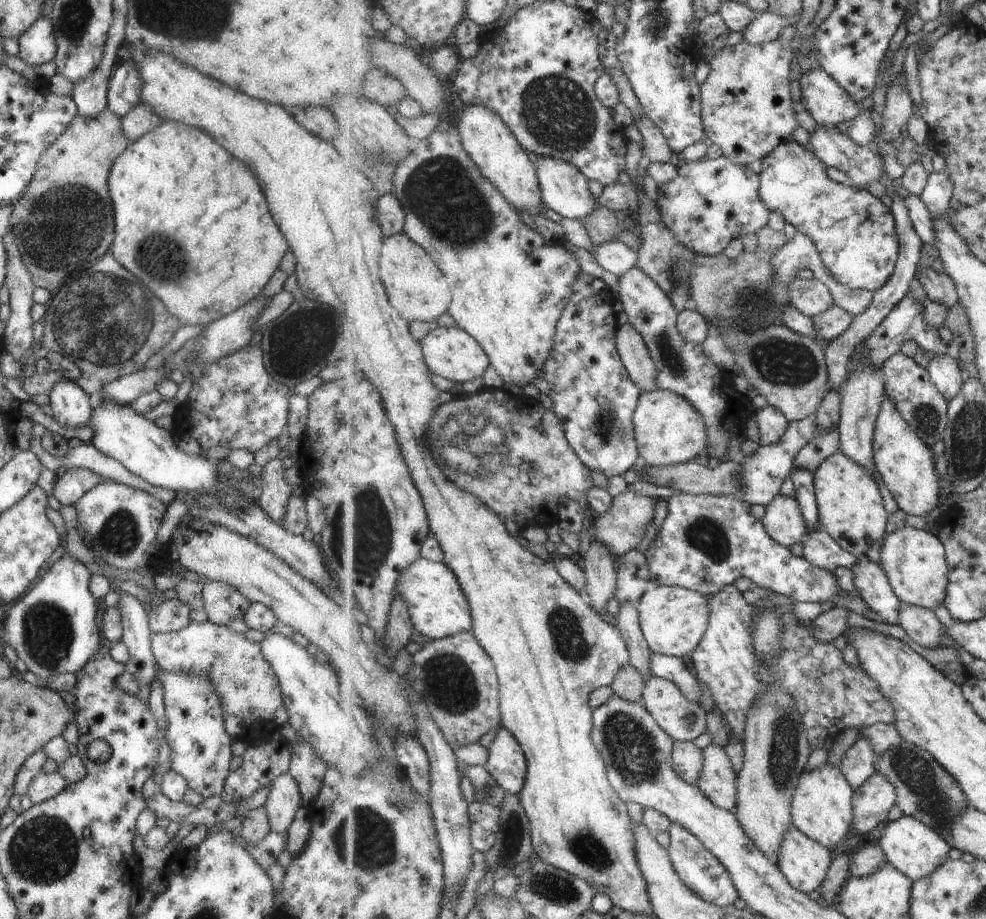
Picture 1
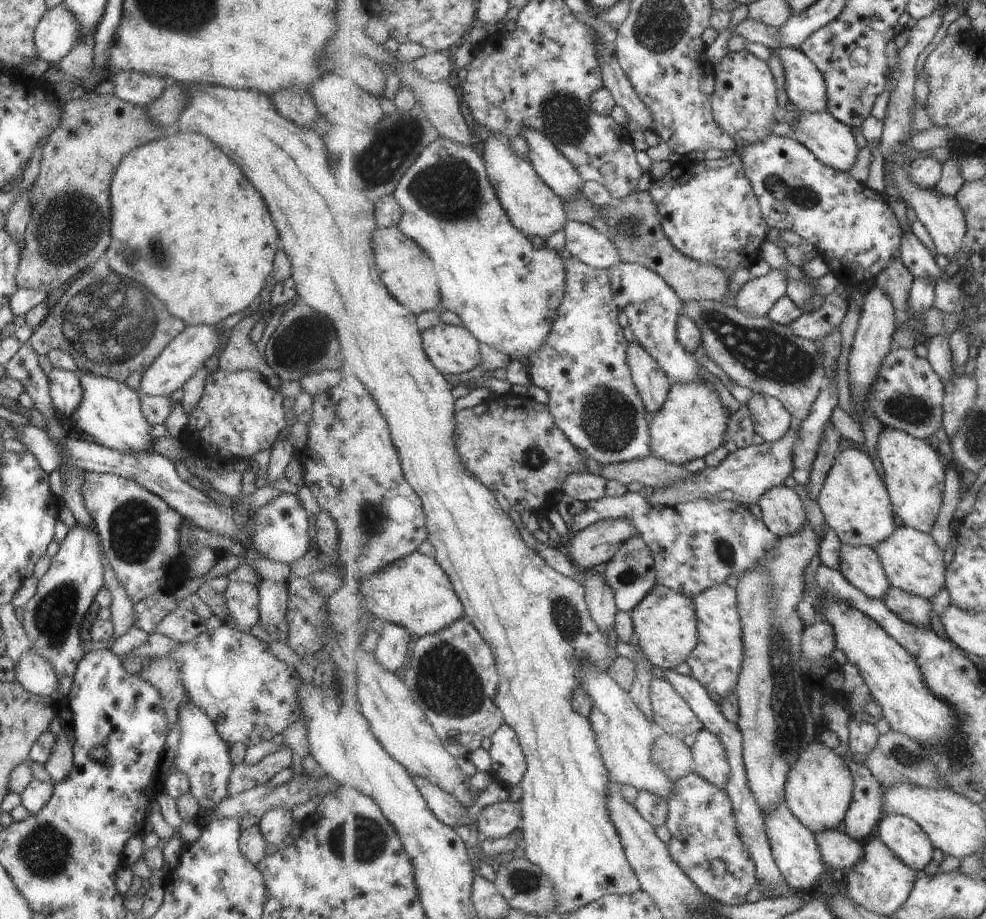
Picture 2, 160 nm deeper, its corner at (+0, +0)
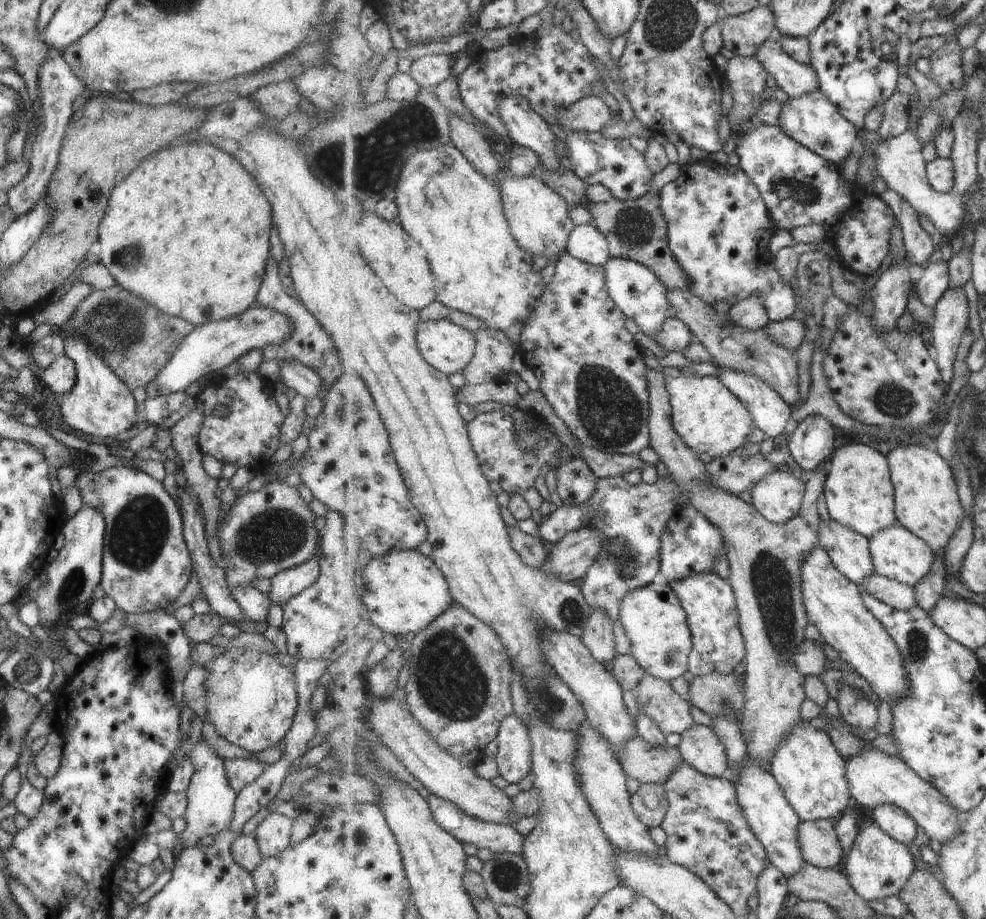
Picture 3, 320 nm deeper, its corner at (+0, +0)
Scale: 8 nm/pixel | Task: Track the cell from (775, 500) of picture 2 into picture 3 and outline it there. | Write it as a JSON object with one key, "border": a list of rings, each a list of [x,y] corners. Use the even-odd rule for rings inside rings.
{"border":[[[775,469],[755,485],[752,504],[767,520],[783,524],[798,516],[806,490],[797,472]]]}

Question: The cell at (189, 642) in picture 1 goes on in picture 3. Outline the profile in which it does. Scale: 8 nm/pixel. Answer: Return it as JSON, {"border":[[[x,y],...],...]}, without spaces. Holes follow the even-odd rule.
{"border":[[[245,648],[226,650],[207,663],[206,718],[217,736],[247,750],[251,756],[277,745],[289,730],[297,706],[297,691],[293,669],[282,665],[273,655]]]}

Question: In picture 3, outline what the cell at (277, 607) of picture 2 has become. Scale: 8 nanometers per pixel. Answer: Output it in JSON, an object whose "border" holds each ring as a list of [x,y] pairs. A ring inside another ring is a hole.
{"border":[[[317,556],[288,569],[280,570],[270,578],[271,589],[268,599],[271,603],[282,605],[294,594],[309,586],[317,578],[318,572]]]}

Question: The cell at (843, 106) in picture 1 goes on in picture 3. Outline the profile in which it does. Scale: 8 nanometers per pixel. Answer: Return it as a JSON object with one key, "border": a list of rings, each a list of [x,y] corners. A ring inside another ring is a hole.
{"border":[[[773,37],[756,54],[789,98],[799,98],[820,88],[820,80],[811,65],[797,62]]]}

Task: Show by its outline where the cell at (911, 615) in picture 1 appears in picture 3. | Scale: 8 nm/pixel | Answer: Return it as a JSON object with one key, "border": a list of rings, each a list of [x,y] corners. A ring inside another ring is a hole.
{"border":[[[877,572],[864,578],[860,588],[895,609],[906,611],[917,605],[912,586],[900,583],[898,580],[890,579]]]}

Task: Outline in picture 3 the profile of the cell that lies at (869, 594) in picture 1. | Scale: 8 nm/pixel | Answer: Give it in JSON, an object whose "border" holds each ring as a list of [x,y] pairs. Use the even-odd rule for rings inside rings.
{"border":[[[820,518],[818,533],[818,545],[830,554],[834,565],[851,582],[861,586],[864,578],[875,573],[870,539],[866,536],[843,526],[833,518],[826,521]]]}

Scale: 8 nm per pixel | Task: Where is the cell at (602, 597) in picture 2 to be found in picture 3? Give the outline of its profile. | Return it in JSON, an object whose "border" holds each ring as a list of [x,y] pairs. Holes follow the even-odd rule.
{"border":[[[593,609],[581,639],[600,663],[612,662],[618,655],[614,624],[606,611]]]}

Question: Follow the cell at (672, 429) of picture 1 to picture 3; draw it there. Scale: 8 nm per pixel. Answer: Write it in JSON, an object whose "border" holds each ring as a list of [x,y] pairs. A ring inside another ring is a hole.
{"border":[[[667,375],[666,385],[670,392],[675,430],[697,454],[706,452],[713,458],[726,457],[748,443],[751,426],[757,427],[757,424],[742,400],[716,376],[696,378]]]}

